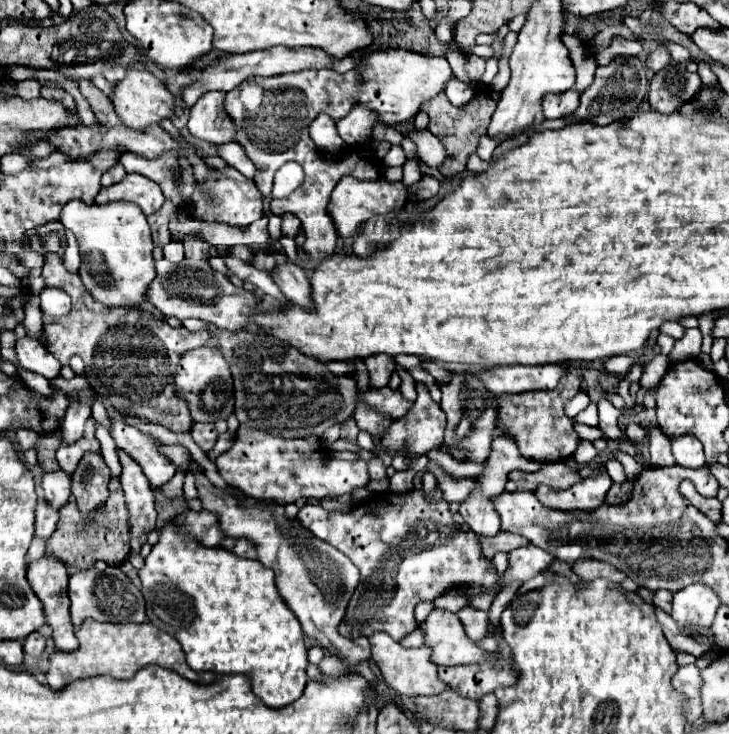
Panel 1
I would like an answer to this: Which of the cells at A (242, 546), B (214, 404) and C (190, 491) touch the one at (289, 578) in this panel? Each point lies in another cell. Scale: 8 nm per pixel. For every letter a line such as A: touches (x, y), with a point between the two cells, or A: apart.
A: touches (248, 540)
B: apart
C: touches (195, 484)

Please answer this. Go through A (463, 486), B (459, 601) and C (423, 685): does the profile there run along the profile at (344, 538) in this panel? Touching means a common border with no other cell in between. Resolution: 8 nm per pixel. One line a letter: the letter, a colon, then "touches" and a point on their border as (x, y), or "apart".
A: touches (440, 493)
B: touches (452, 589)
C: touches (385, 633)

